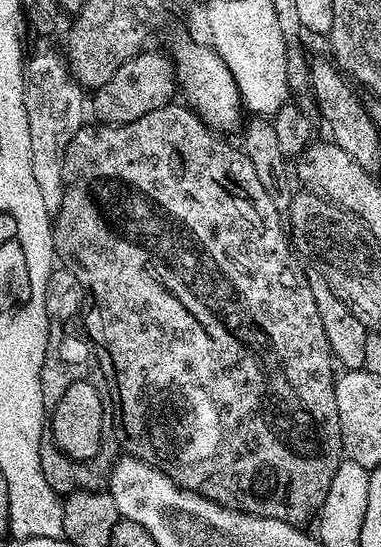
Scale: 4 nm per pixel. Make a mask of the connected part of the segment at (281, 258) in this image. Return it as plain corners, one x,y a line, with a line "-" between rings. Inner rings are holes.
177,103
159,106
159,110
151,110
151,114
135,118
135,122
114,125
98,123
97,128
83,126
78,130
67,146
63,162
65,189
62,206
53,220
53,245
58,257
69,256
68,267
76,271
87,293
83,328
104,357
101,373
105,376
108,399
111,401
111,432
116,443
119,445
125,436
137,436
141,404
157,400
157,408
165,408
165,404
161,404
161,396
185,396
185,400
189,400
189,412
197,412
197,416
193,416
193,424
197,424
197,428
193,428
193,440
201,440
201,448
209,448
209,456
205,456
205,452
189,456
189,452
193,452
193,448
189,448
189,424
185,424
185,432
181,432
181,428
173,428
173,456
177,456
177,460
189,460
189,468
209,468
209,472
181,472
175,483
191,492
200,492
209,500
219,498
219,504
224,508
301,526
309,515
310,519
320,509
331,486
331,478
335,478
335,470
339,470
343,459
339,410
335,406
333,389
335,359
324,333
321,308
305,277
306,269
291,247
283,214
275,210
275,202
271,202
267,190
263,190
263,182
259,182
259,174
255,174
251,158
247,158
240,147
233,145
232,148
227,141
220,140
217,137
220,135
214,134
192,108
-
217,412
237,416
237,432
229,432
229,440
225,440
225,444
221,444
221,432
213,432
213,428
217,428
213,420
221,420

